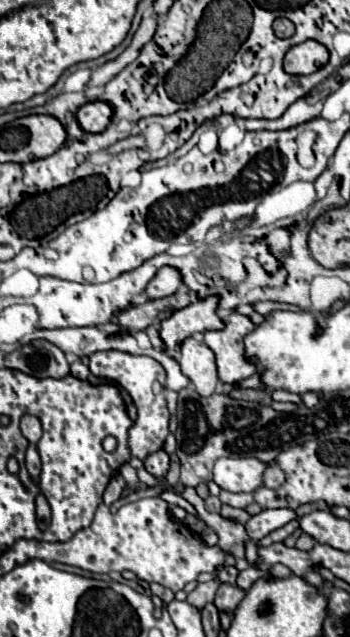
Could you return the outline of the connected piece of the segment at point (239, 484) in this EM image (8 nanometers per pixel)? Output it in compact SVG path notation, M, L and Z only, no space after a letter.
M225 457L215 463L213 481L227 491L255 493L263 487L263 473L267 467L275 467L277 461L259 461L257 457Z

